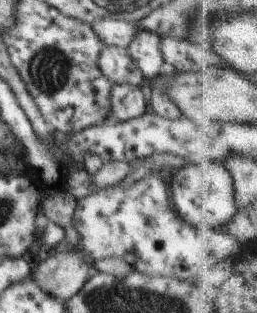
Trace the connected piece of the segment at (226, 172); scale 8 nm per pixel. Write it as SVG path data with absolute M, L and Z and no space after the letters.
M222 161L187 163L174 175L170 187L173 207L187 224L195 228L226 229L239 212L234 174Z

